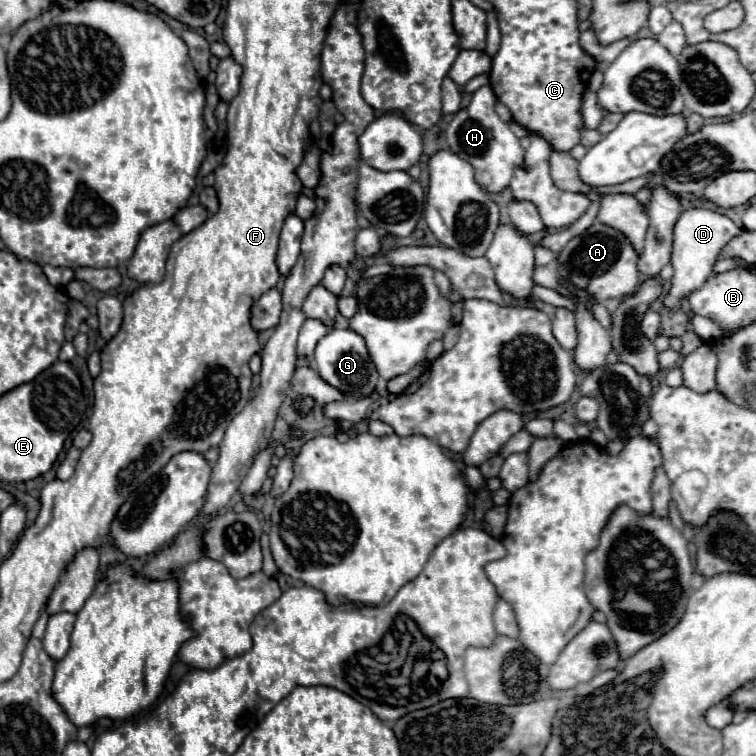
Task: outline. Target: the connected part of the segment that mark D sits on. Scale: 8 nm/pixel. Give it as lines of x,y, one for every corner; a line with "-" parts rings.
691,207
679,215
675,223
675,239
673,239
673,255
671,255
671,265
675,273
671,279
669,295
665,297
665,305
669,309
679,309
681,297
699,289
707,281
707,277
711,275
713,263
721,253
721,247
737,233
739,233
739,227
735,227
735,223
727,215
721,215
713,209

